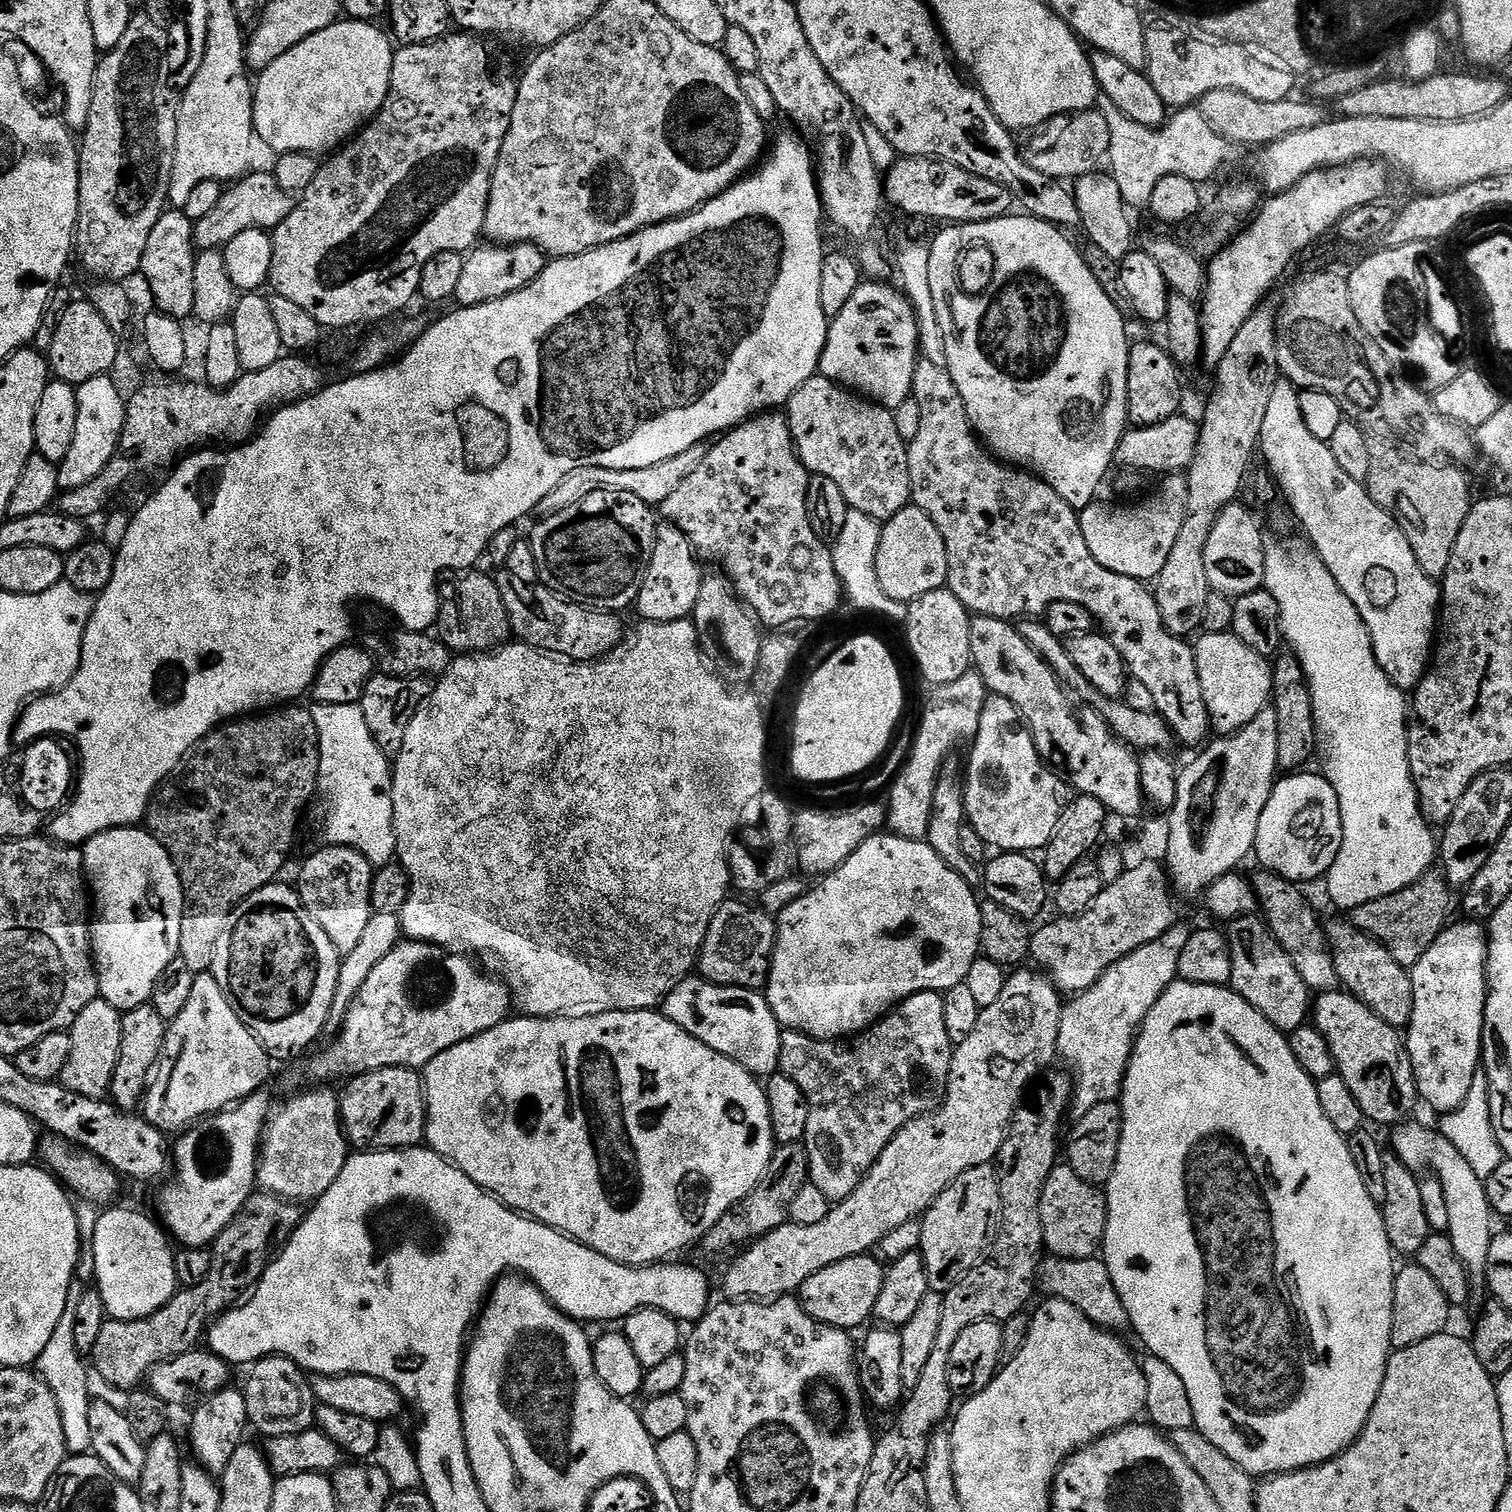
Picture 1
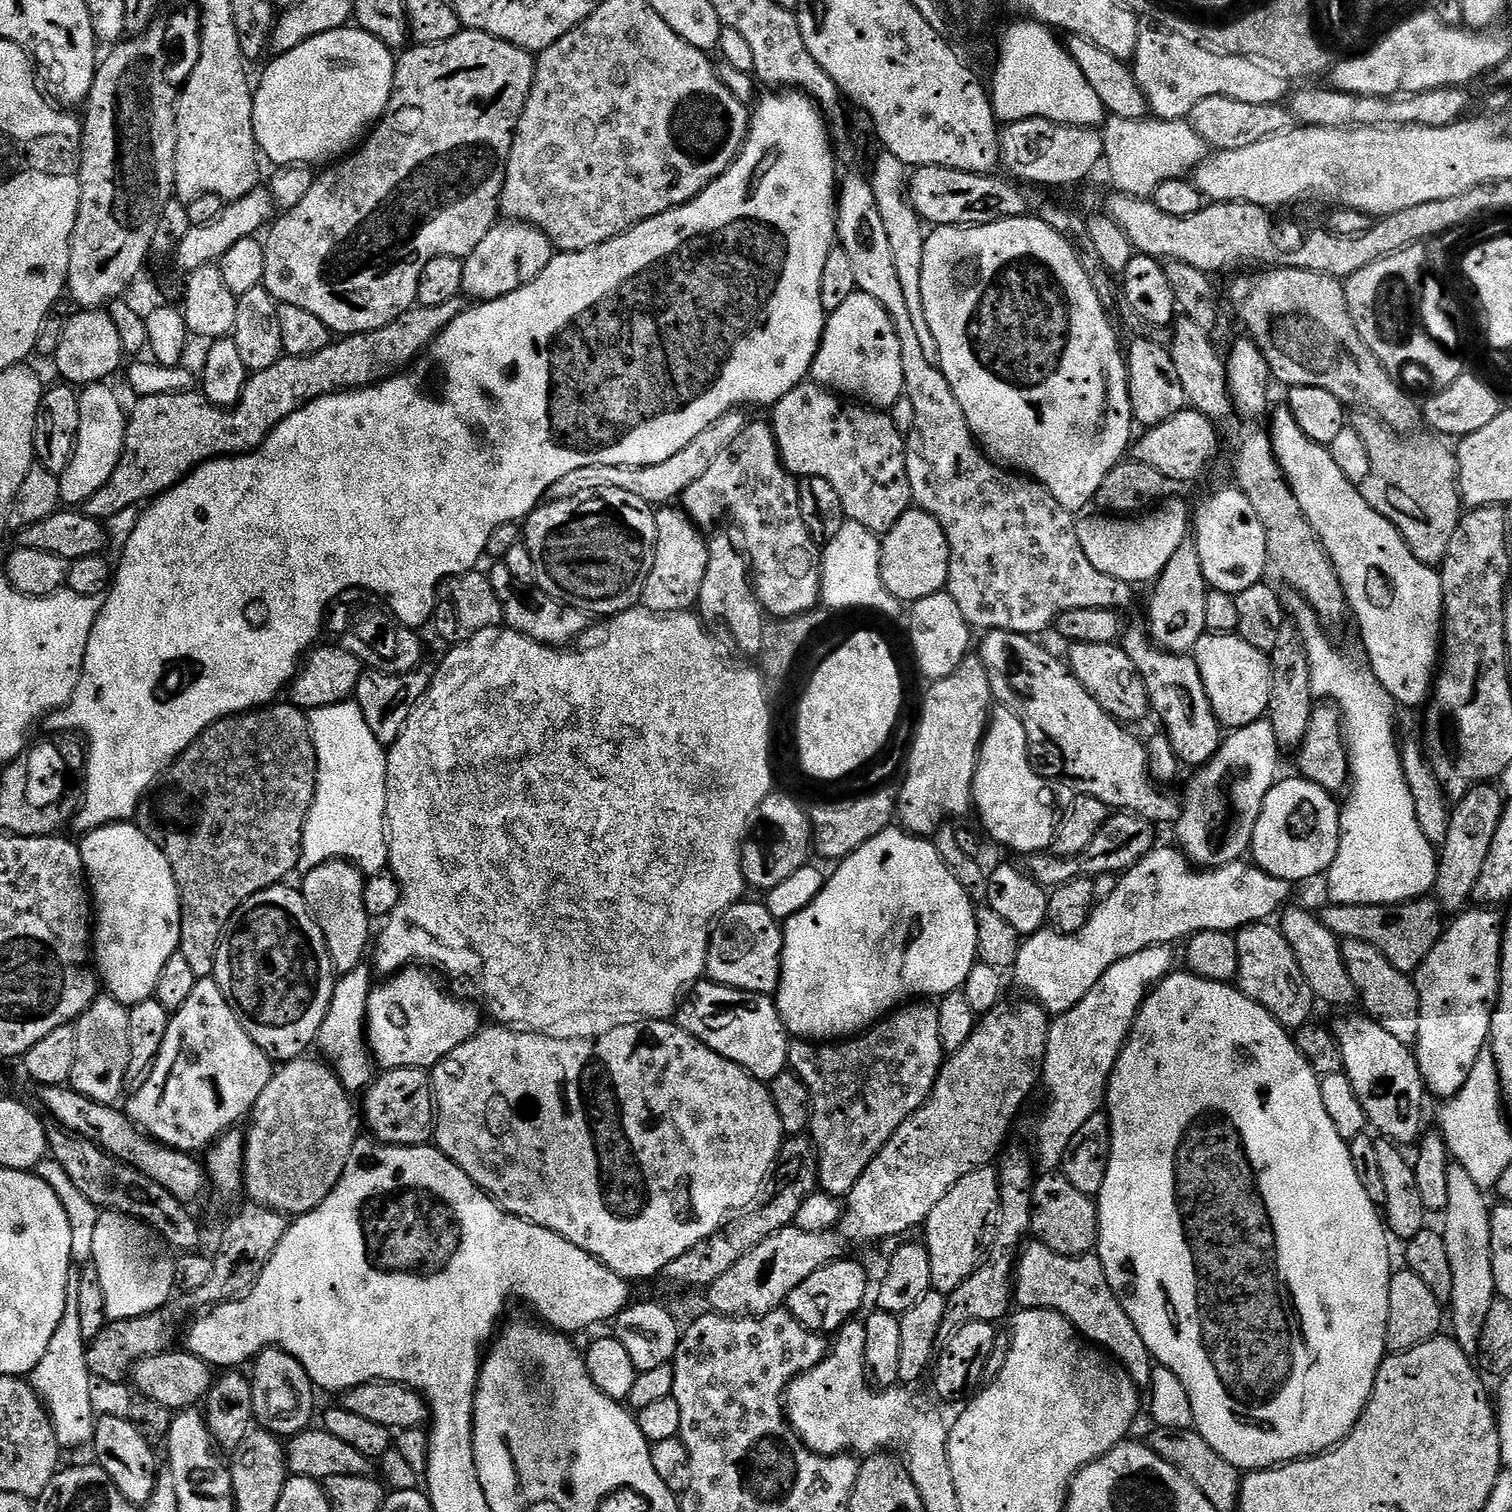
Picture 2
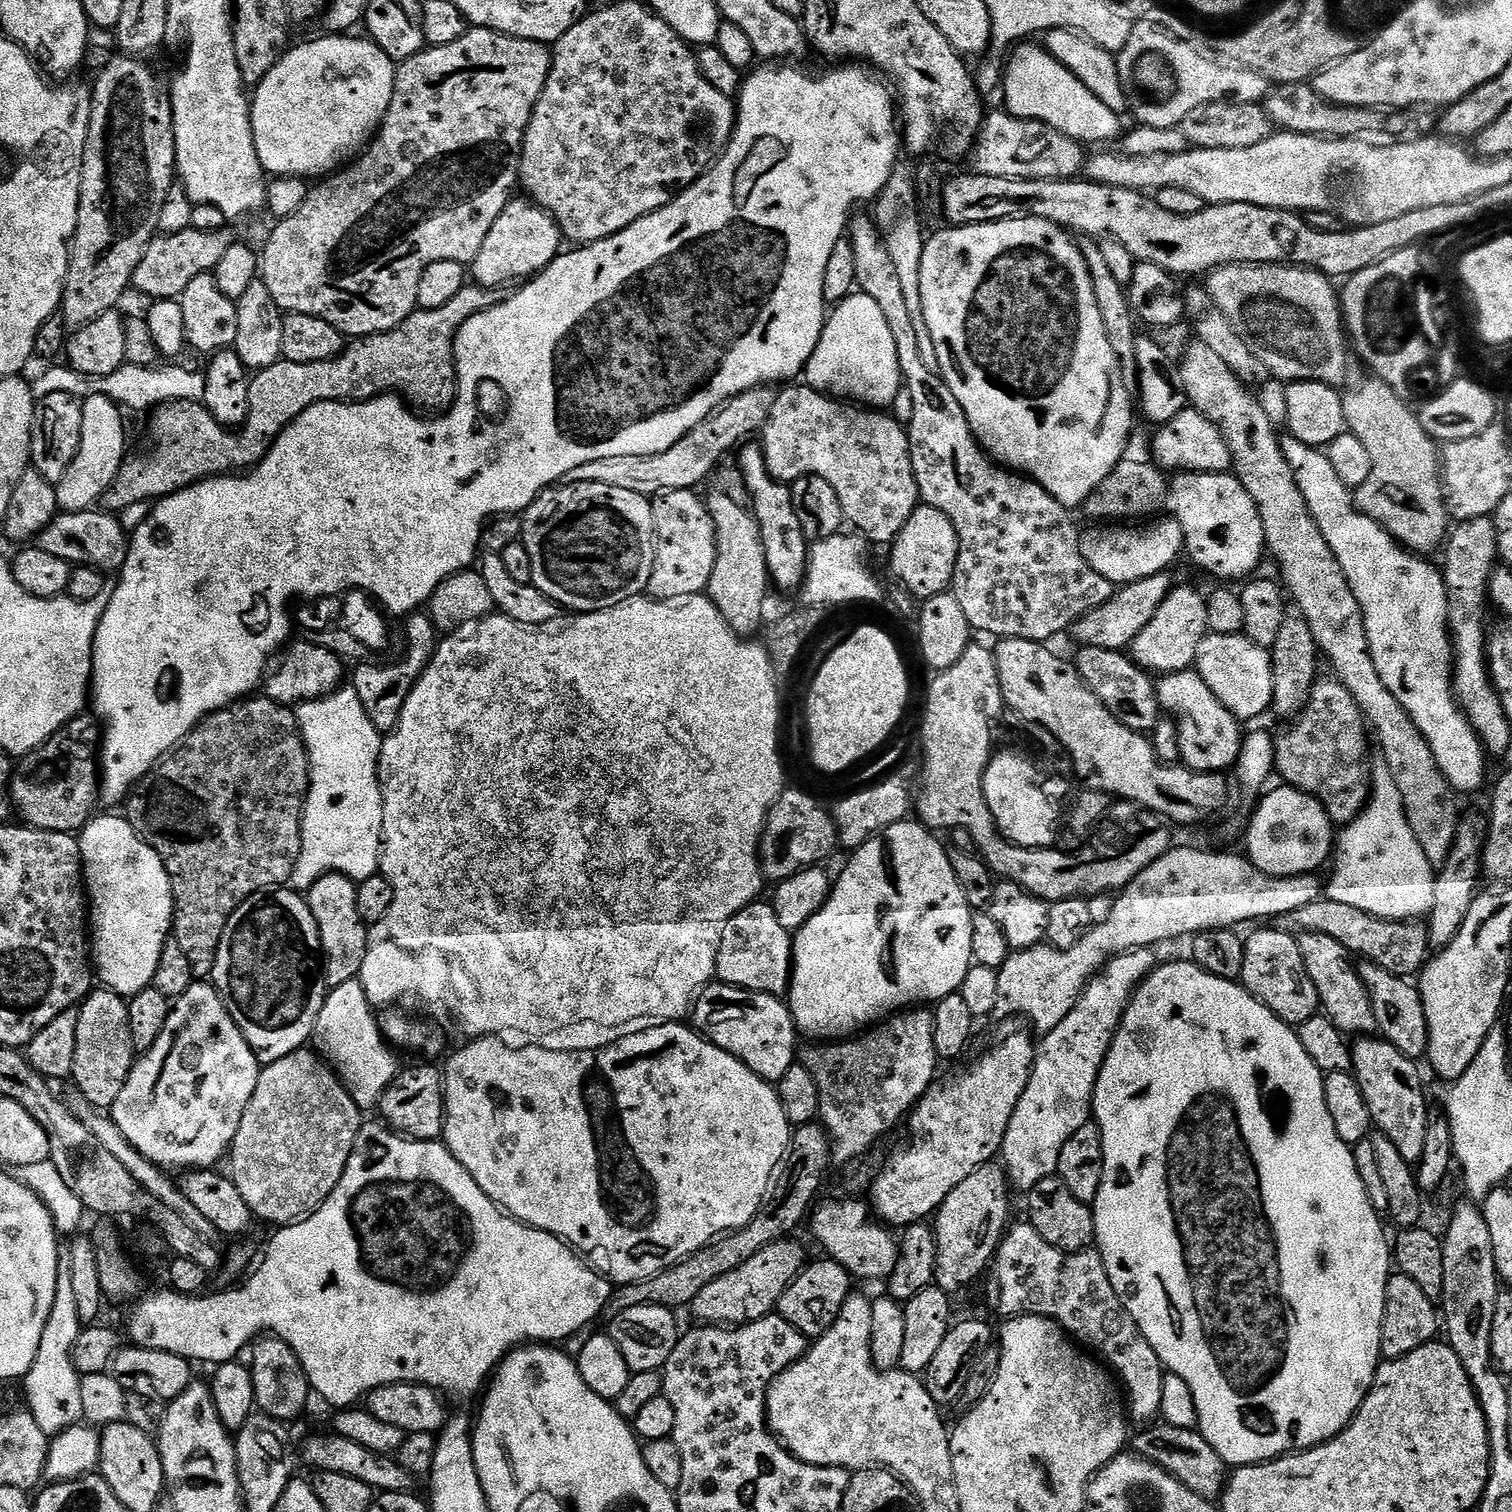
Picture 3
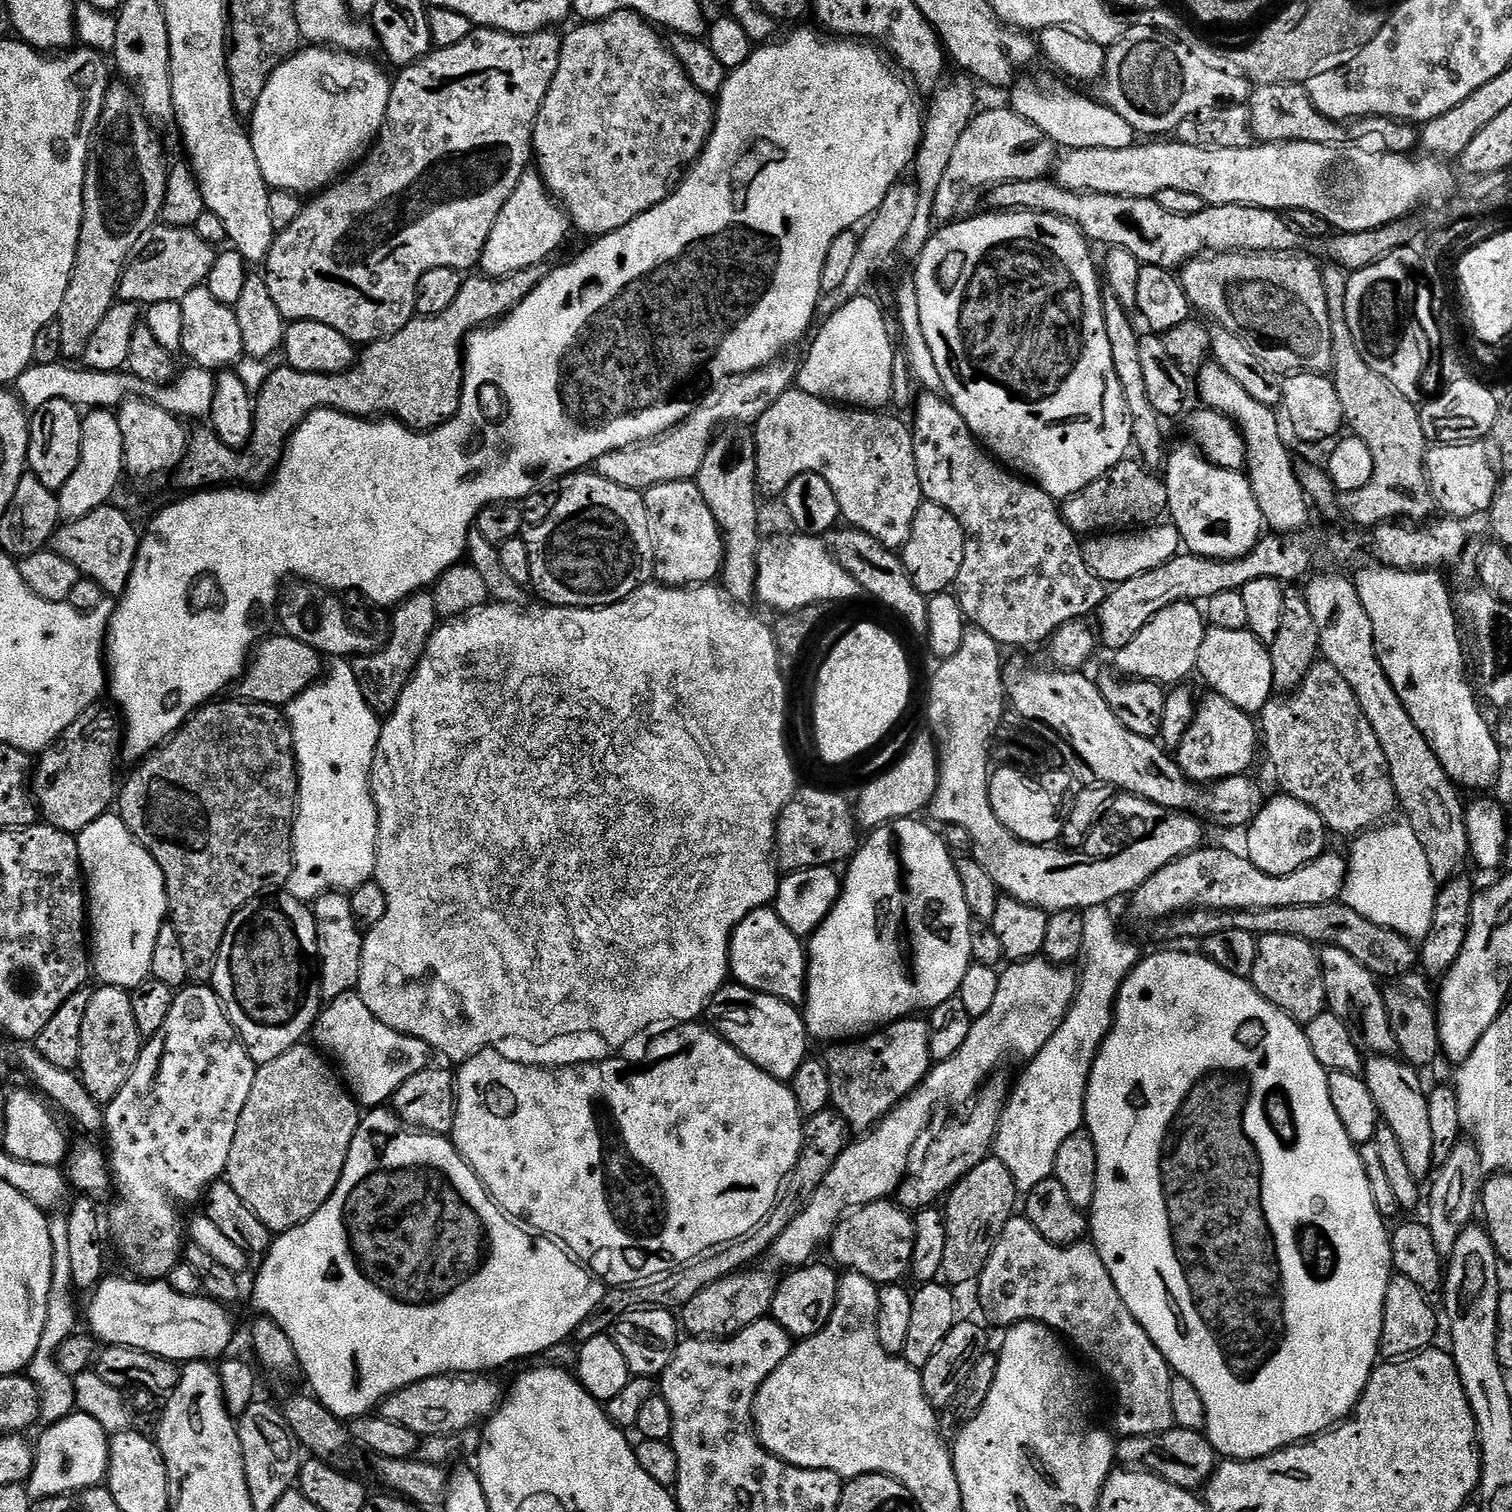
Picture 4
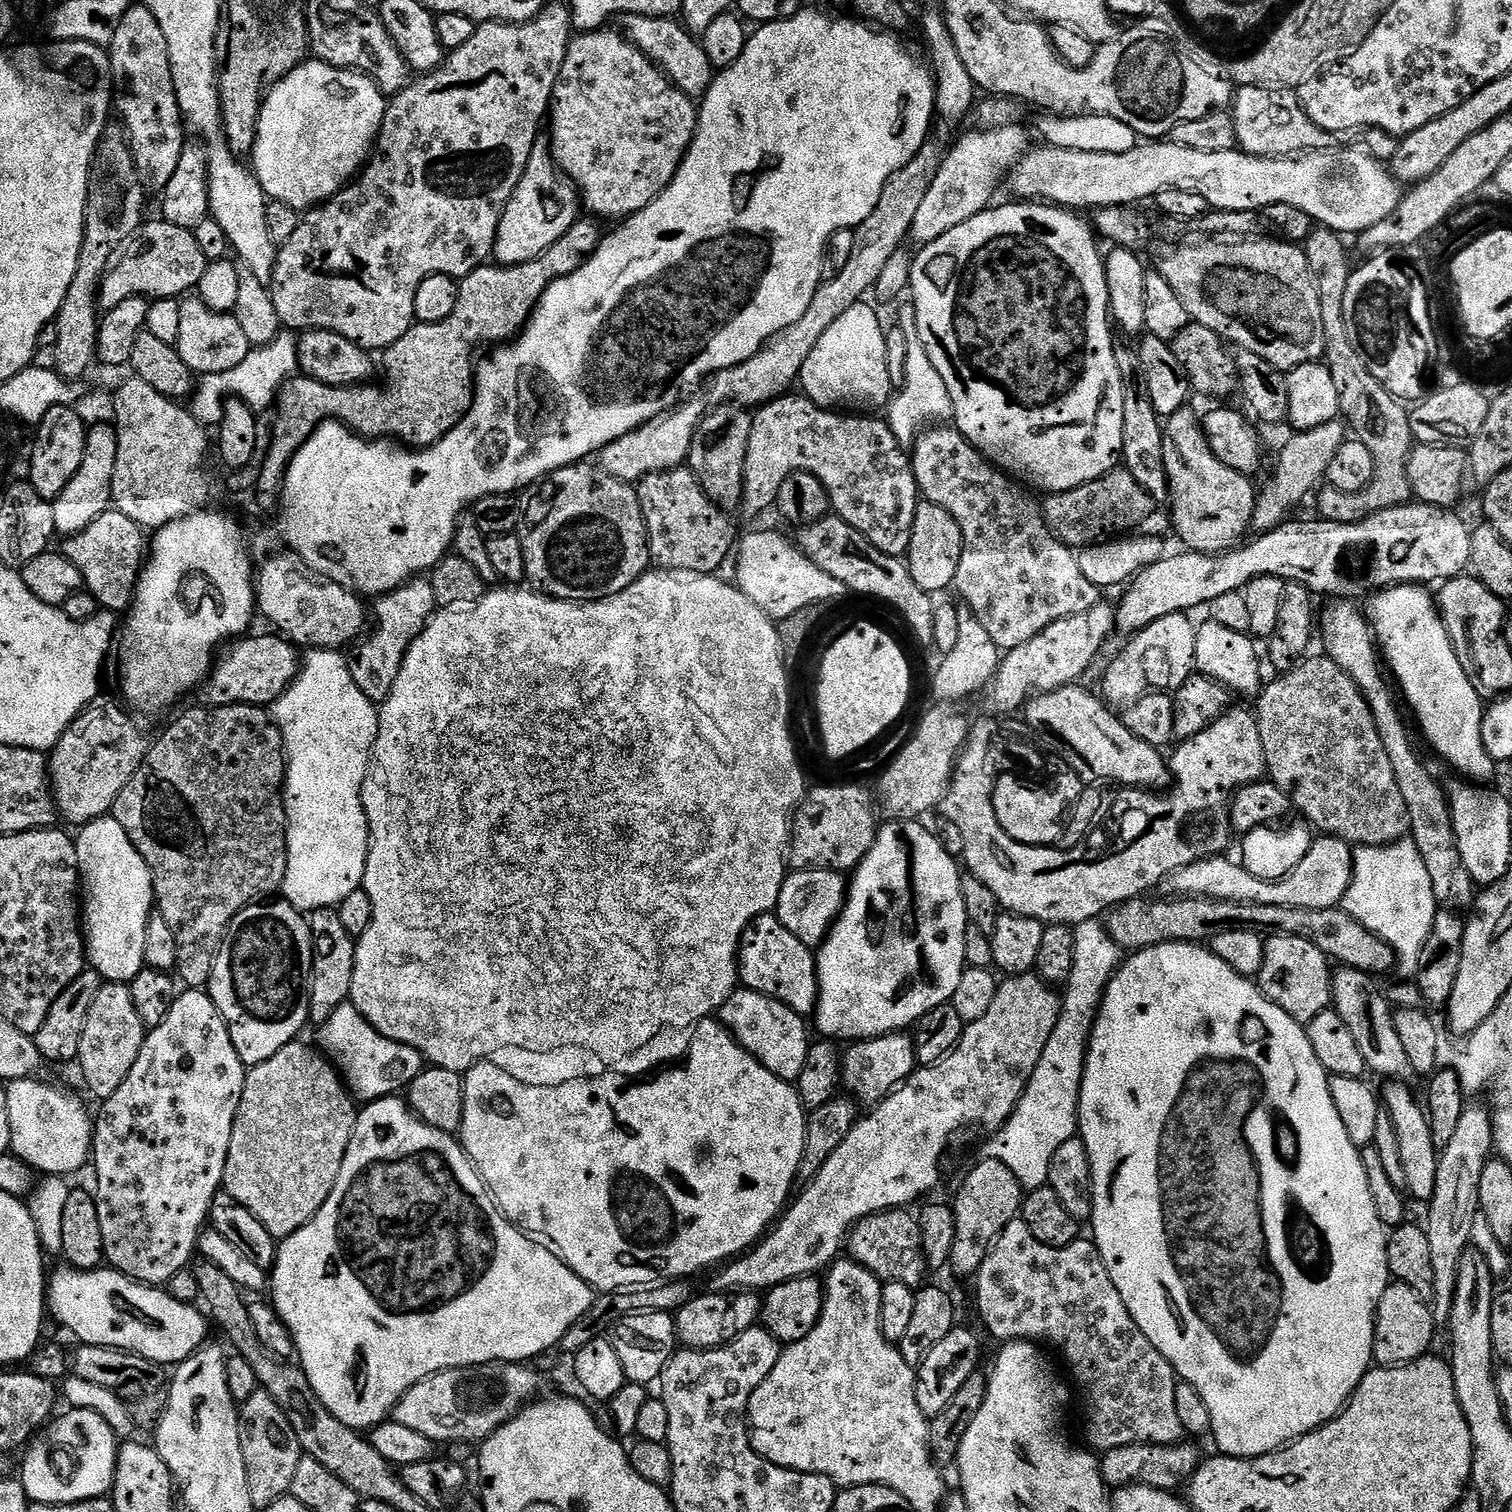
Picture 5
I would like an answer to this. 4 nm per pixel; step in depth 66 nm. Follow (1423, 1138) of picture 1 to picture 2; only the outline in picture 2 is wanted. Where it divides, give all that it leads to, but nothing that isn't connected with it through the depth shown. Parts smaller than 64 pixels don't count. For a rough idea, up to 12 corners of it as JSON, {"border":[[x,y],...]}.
{"border":[[1449,1167],[1452,1339],[1479,1353],[1498,1299],[1486,1192]]}

